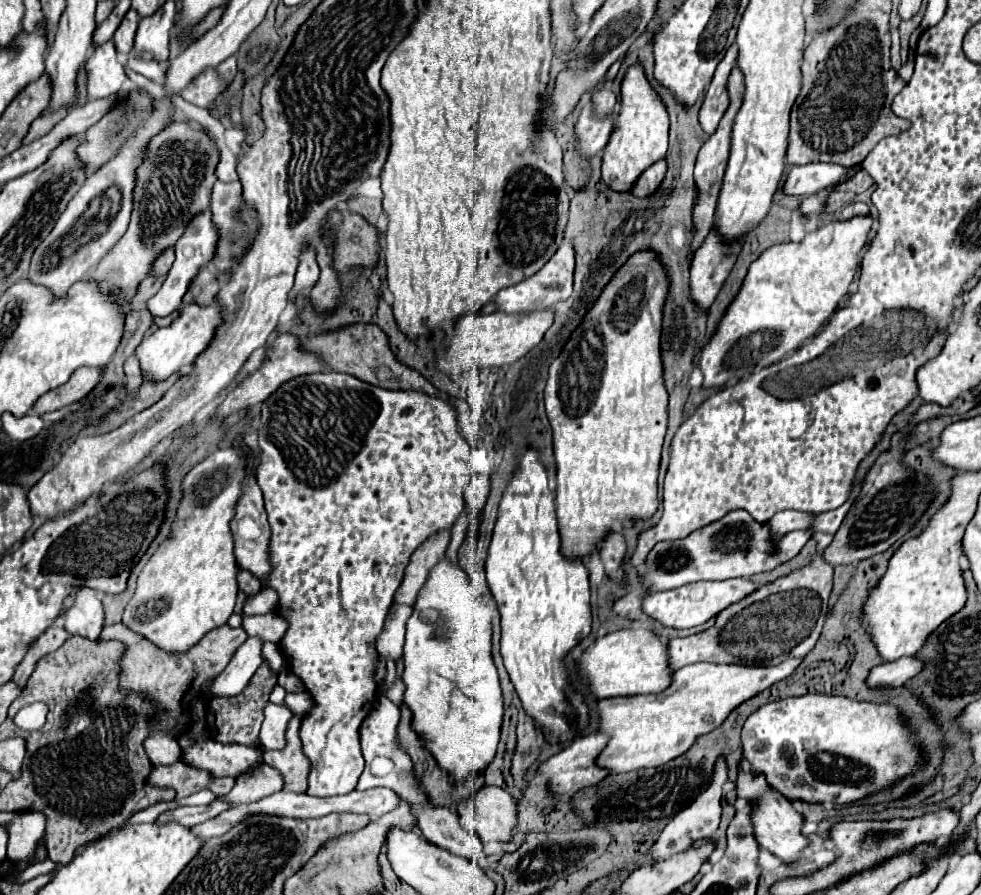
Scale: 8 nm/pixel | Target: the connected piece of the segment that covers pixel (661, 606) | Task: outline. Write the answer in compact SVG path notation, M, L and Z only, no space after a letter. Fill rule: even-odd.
M731 578L723 582L693 582L685 584L683 588L675 588L669 592L657 592L643 598L643 612L653 618L655 622L667 626L667 628L691 628L707 622L711 616L719 614L729 604L741 600L749 592L753 592L757 586L749 582L747 578Z

